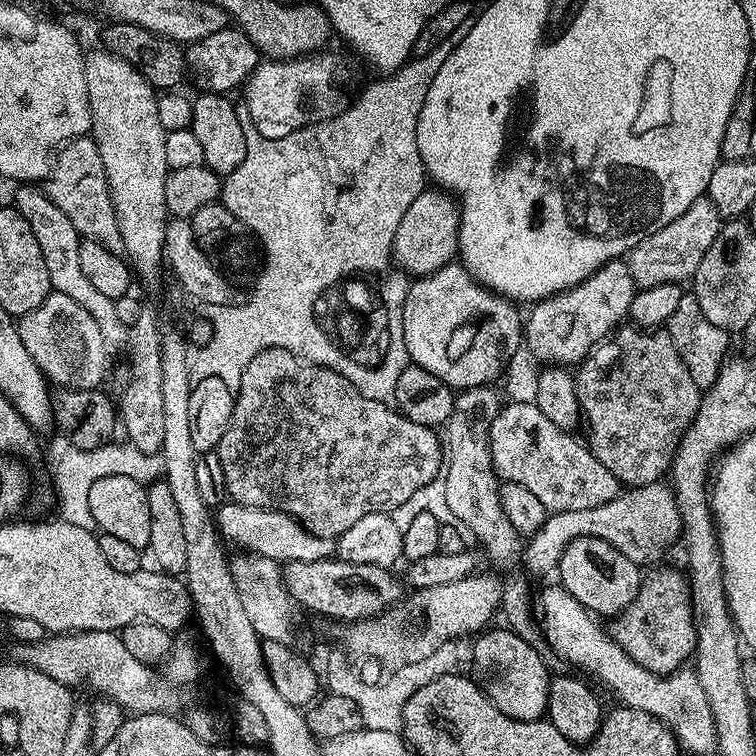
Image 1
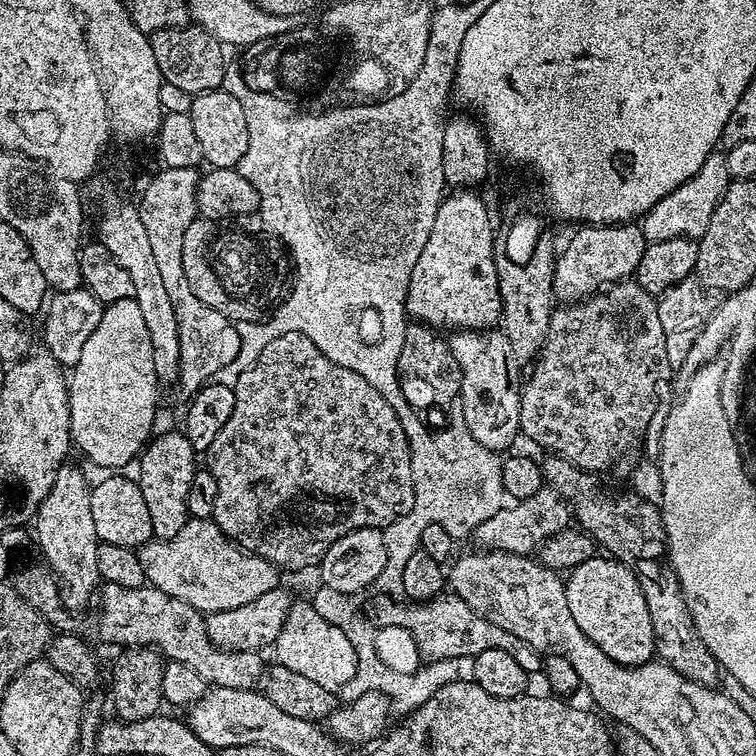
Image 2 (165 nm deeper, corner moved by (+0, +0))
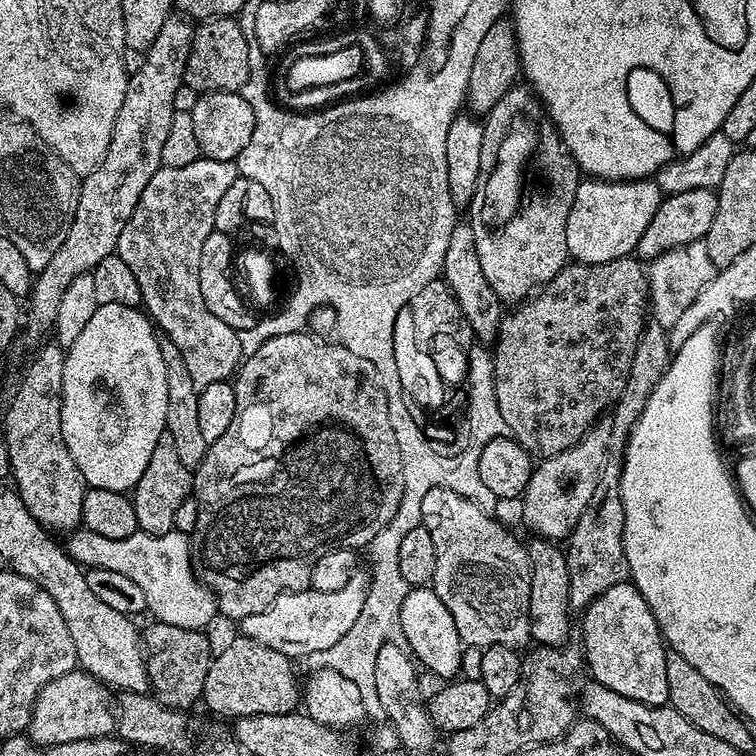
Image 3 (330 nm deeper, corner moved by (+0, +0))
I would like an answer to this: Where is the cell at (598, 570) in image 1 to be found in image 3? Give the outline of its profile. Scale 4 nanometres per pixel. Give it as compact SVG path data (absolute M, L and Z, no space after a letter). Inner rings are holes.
M625 582L618 586L610 586L610 590L603 592L593 604L583 609L582 616L584 616L582 651L587 671L589 673L592 671L591 679L595 683L610 686L610 690L615 690L626 698L634 698L634 702L649 704L655 708L667 705L666 658L669 649L646 598L642 598L636 585Z

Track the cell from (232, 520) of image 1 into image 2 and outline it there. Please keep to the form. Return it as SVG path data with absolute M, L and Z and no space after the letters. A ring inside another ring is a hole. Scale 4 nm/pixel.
M190 518L184 523L182 530L174 534L174 538L169 540L153 538L139 549L139 554L142 570L151 587L194 606L201 614L234 610L234 606L246 606L246 602L254 602L262 598L262 594L266 594L281 583L281 569L271 564L266 558L244 551L239 544L224 536L220 527L211 518L207 520Z

